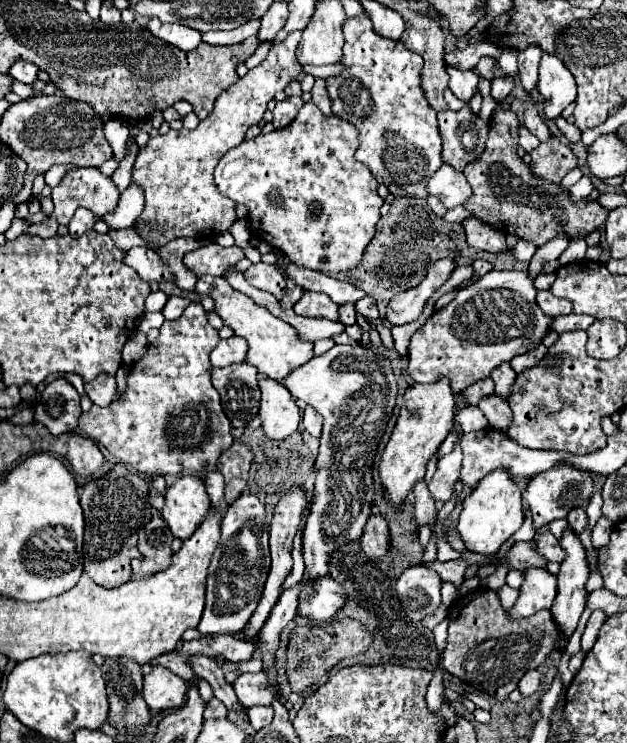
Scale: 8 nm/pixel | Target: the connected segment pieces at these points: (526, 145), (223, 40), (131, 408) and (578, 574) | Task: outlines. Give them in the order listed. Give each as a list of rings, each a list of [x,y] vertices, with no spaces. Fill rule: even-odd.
[[[519,125],[519,145],[527,151],[527,153],[531,153],[537,145],[539,145],[539,139],[525,127],[525,125]]]
[[[253,19],[237,29],[231,29],[231,31],[209,31],[209,33],[203,33],[203,41],[211,43],[211,45],[233,45],[233,43],[241,43],[245,41],[247,37],[251,35],[257,35],[257,29],[259,29],[261,21],[259,19]]]
[[[191,303],[179,319],[163,323],[161,335],[147,347],[147,353],[127,375],[127,389],[121,393],[121,397],[107,407],[93,405],[79,417],[77,429],[101,443],[113,457],[125,463],[123,465],[145,473],[147,477],[179,475],[183,471],[215,471],[221,451],[229,449],[233,443],[231,423],[221,409],[217,389],[211,385],[213,367],[209,363],[209,353],[215,349],[217,341],[217,329],[207,323],[201,303]]]
[[[569,527],[563,531],[559,543],[567,555],[557,575],[559,589],[551,613],[557,625],[561,625],[561,633],[565,637],[571,637],[585,609],[585,583],[589,579],[589,565],[577,533],[573,533]]]

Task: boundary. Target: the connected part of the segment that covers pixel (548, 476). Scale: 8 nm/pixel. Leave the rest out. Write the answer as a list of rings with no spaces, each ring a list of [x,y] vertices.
[[[561,463],[545,473],[537,473],[537,477],[531,477],[527,489],[523,491],[523,499],[533,513],[535,529],[541,529],[553,519],[565,519],[567,513],[575,507],[587,507],[593,491],[593,473],[585,473],[583,469],[573,469],[573,465]]]

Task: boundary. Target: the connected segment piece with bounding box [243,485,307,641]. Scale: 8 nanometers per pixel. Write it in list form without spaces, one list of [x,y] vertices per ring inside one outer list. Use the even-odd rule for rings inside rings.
[[[291,487],[289,491],[285,491],[279,499],[279,503],[275,505],[275,511],[273,511],[273,521],[269,525],[269,543],[271,543],[271,571],[269,571],[269,577],[267,577],[267,583],[265,583],[265,589],[263,589],[263,597],[259,601],[259,607],[257,611],[253,613],[253,617],[249,619],[249,629],[243,629],[243,633],[255,641],[259,629],[263,627],[265,619],[269,617],[269,611],[273,609],[277,597],[279,597],[279,587],[283,583],[283,579],[287,577],[287,573],[291,571],[293,567],[293,561],[291,561],[291,545],[293,545],[293,537],[297,535],[297,529],[299,529],[299,523],[303,519],[303,513],[307,511],[307,497],[305,497],[305,487]]]

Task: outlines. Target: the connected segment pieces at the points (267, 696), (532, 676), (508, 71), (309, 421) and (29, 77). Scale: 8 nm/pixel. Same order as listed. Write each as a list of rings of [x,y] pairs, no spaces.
[[[241,673],[235,679],[235,691],[245,709],[255,705],[269,705],[277,695],[277,691],[269,687],[265,673]]]
[[[529,671],[519,681],[519,691],[523,697],[531,697],[539,689],[539,671]]]
[[[507,49],[507,51],[497,59],[497,65],[501,67],[501,71],[503,71],[505,75],[515,77],[515,75],[517,75],[517,51],[515,51],[515,49]]]
[[[305,407],[303,411],[303,427],[307,433],[311,433],[313,437],[321,435],[321,425],[323,425],[323,417],[313,409],[313,407]]]
[[[17,61],[9,69],[9,75],[13,75],[17,81],[23,81],[23,83],[35,83],[37,81],[37,67],[29,61]]]

